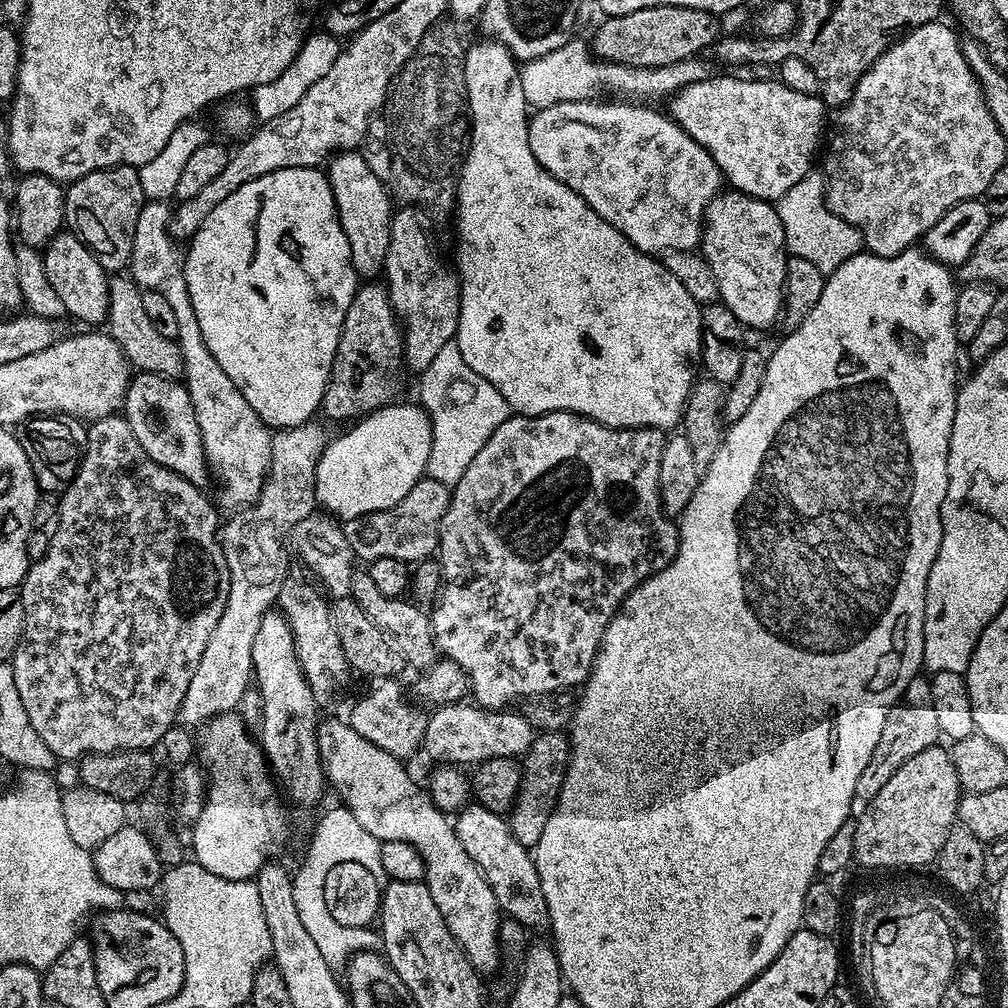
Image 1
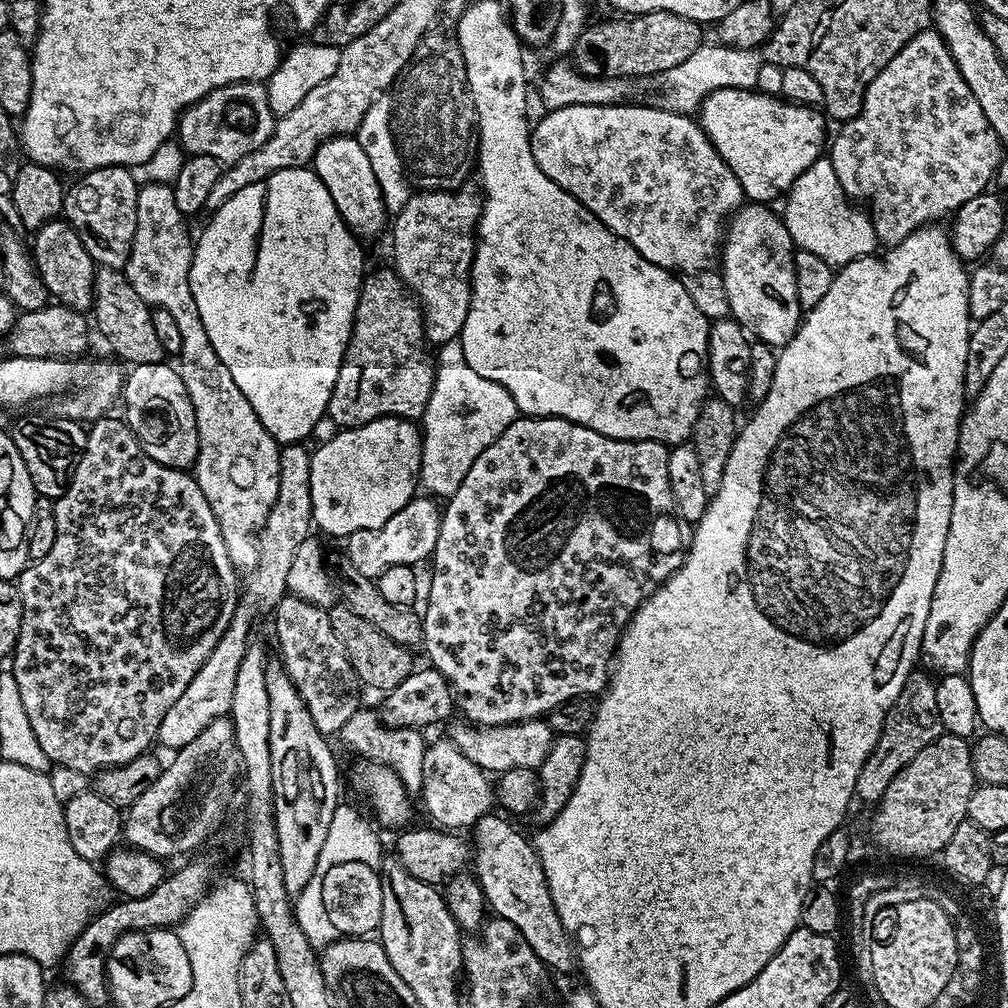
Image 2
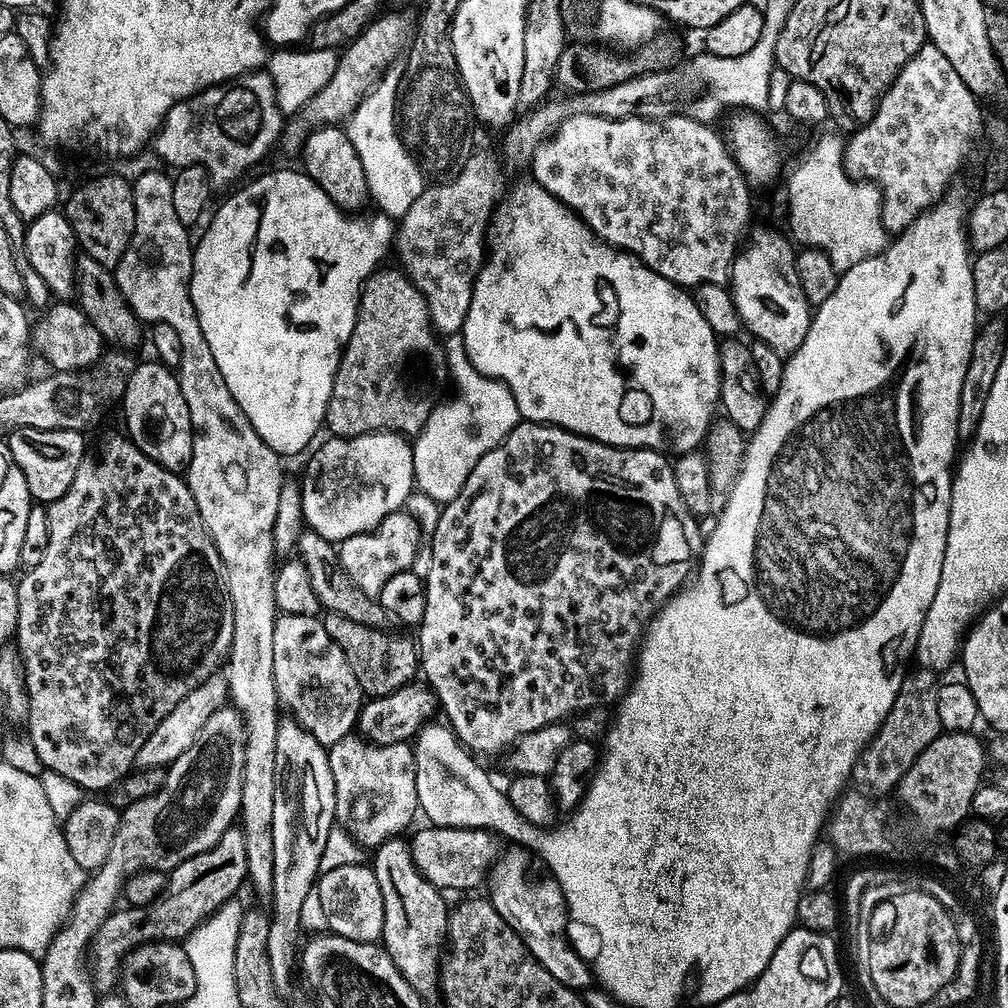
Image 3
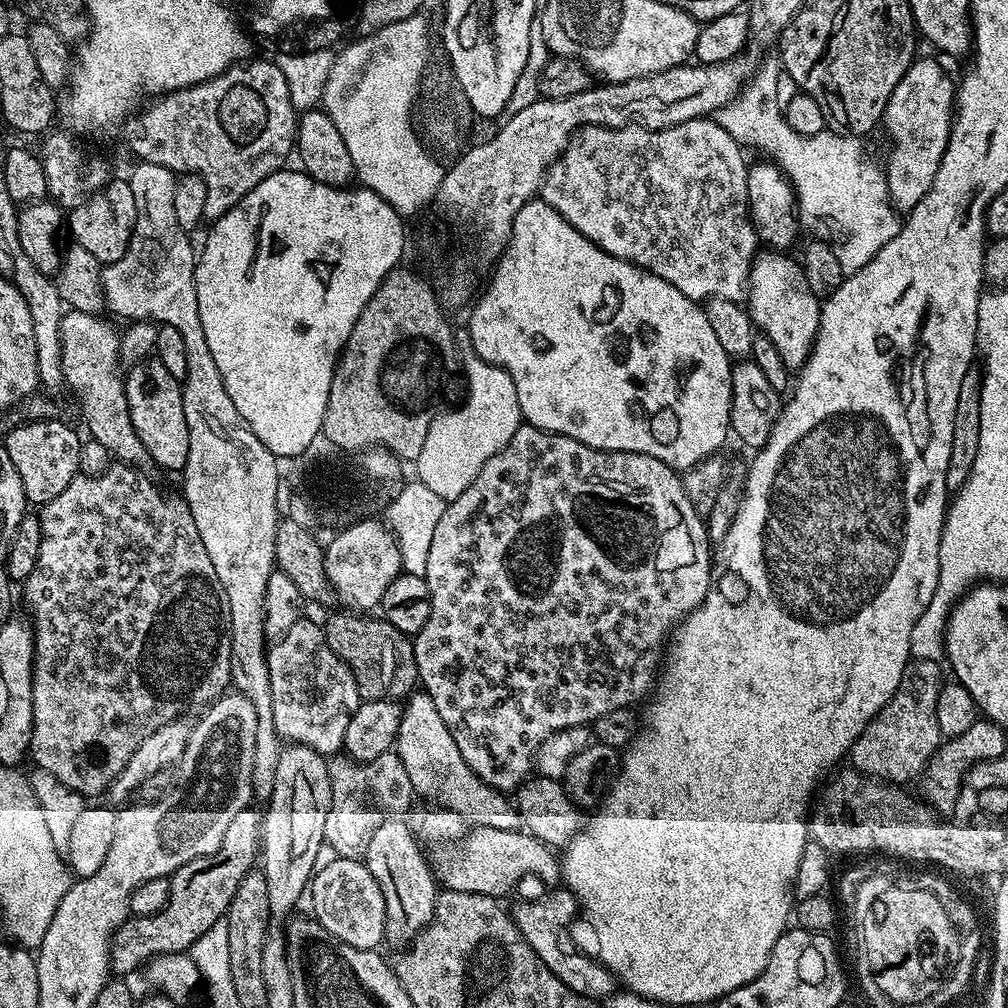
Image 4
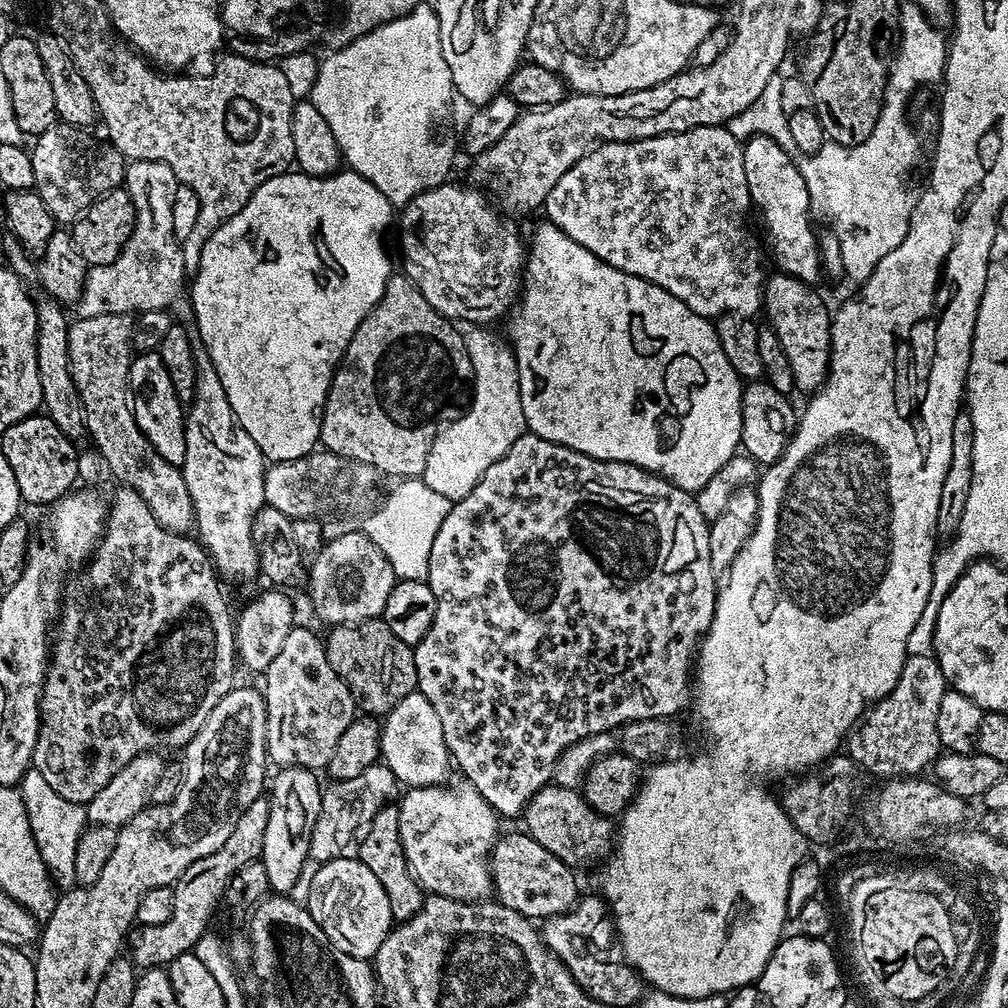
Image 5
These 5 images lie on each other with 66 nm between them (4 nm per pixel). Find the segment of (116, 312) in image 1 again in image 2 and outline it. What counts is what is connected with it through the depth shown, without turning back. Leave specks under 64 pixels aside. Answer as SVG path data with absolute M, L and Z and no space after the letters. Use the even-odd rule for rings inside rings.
M97 267L90 312L96 315L95 331L97 328L104 335L105 342L112 347L111 355L125 365L159 364L165 359L162 342L154 334L152 308L134 294L134 286L130 286L121 269Z

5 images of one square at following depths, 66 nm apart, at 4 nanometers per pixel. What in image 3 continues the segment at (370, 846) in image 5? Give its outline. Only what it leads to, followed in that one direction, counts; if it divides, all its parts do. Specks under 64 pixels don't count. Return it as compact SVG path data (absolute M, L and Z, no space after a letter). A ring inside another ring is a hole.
M404 838L383 840L370 861L372 873L378 878L378 890L384 899L382 947L398 966L411 988L421 994L435 989L442 959L442 949L448 934L450 904L443 900L441 889L435 888L414 866L412 849Z

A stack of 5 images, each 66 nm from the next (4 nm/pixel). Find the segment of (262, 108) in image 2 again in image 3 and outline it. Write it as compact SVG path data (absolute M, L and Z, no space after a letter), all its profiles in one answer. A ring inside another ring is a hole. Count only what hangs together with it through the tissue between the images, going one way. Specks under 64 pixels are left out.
M257 70L228 80L224 84L216 84L213 88L207 88L204 92L174 105L156 132L154 151L165 165L173 164L173 169L176 170L195 164L202 166L210 174L213 185L220 189L227 184L235 185L243 181L249 175L248 168L262 163L271 154L272 147L281 143L285 127L286 117L276 101L274 82L267 71Z

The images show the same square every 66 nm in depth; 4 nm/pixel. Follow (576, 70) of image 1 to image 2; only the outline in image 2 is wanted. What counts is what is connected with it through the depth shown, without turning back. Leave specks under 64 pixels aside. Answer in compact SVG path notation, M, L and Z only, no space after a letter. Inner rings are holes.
M701 44L698 50L694 50L694 54L690 54L690 58L686 58L686 62L674 66L674 70L662 70L662 74L641 76L639 79L623 76L584 76L577 72L571 63L552 64L540 80L540 100L545 104L545 109L551 110L575 104L623 104L640 97L643 103L654 108L692 114L703 104L705 96L719 88L755 89L762 65L761 53L756 50L747 52L741 48L725 48L713 44Z

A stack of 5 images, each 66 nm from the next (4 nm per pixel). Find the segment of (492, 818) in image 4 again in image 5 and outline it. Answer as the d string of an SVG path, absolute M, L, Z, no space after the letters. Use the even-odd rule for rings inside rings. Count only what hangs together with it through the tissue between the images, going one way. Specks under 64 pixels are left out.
M419 690L410 693L398 706L385 715L381 725L380 752L383 763L395 774L401 785L407 787L428 787L445 785L452 759L445 742L442 722L430 705L429 699Z

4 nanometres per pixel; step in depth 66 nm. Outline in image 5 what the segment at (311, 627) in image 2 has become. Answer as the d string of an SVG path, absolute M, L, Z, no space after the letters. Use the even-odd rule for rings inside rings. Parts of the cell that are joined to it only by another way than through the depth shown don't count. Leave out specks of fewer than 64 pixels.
M295 626L286 637L282 650L263 673L262 691L268 715L268 759L277 769L302 767L313 770L323 769L331 760L338 740L357 718L358 709L352 691L346 682L330 666L330 658L326 658L324 640L316 637L308 628Z

